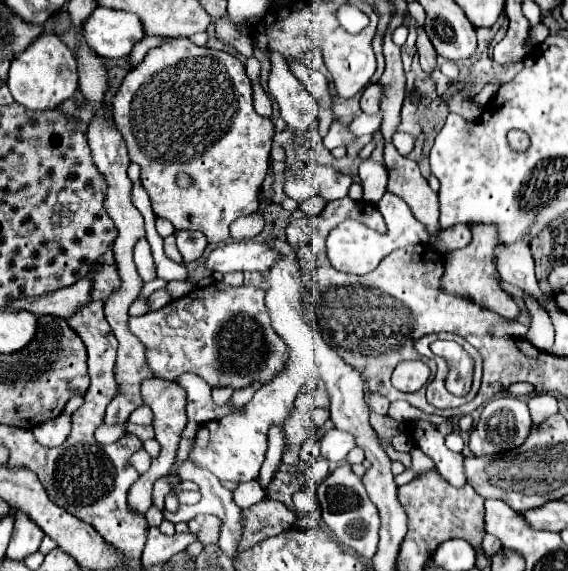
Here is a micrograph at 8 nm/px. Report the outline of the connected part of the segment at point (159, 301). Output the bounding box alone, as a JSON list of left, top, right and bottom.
[149,289,173,309]

